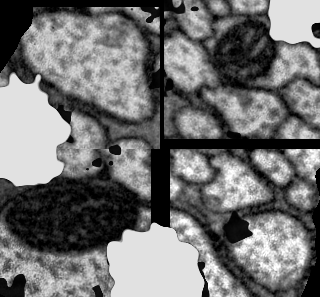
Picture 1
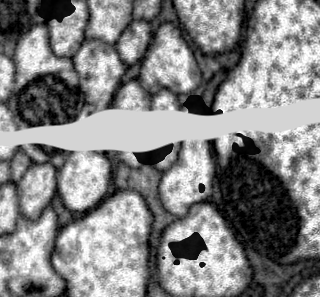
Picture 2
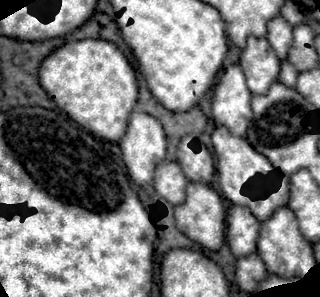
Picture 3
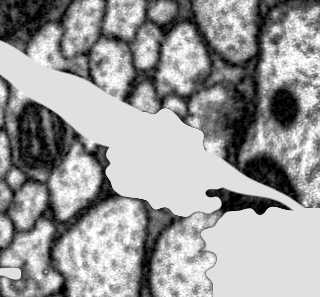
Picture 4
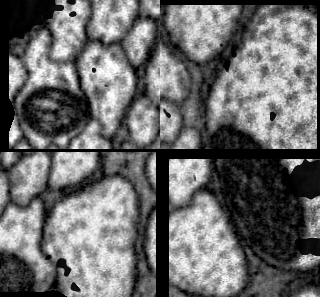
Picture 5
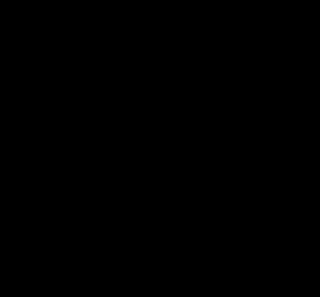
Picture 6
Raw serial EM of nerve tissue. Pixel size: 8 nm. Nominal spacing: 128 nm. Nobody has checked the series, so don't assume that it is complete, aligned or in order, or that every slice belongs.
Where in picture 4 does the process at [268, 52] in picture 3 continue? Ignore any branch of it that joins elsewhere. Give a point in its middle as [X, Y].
[30, 202]

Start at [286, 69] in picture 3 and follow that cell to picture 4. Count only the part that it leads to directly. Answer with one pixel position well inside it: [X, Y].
[15, 178]

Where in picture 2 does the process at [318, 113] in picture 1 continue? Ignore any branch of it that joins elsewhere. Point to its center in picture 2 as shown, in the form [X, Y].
[68, 23]

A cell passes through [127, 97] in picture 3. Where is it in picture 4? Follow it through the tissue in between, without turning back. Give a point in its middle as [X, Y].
[196, 276]

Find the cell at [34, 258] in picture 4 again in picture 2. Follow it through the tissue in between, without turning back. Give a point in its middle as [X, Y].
[22, 277]

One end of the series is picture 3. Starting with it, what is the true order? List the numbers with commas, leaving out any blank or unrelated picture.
3, 5, 1, 2, 4

